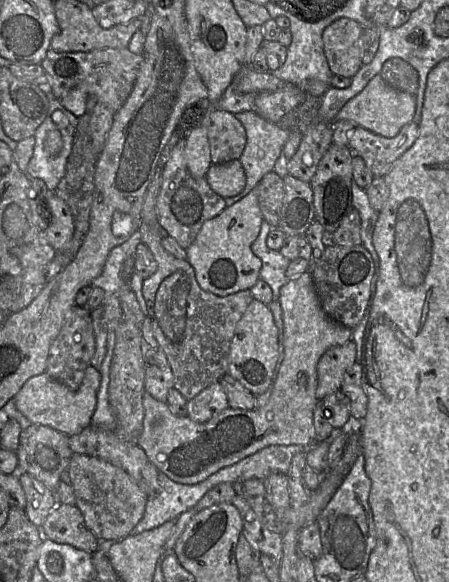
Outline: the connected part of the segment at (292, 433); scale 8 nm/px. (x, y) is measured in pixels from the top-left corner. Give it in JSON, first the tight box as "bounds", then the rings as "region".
{"bounds":[134,273,353,484],"region":[[[311,273],[290,278],[281,288],[278,299],[282,308],[284,325],[284,359],[280,365],[272,393],[266,404],[260,408],[239,409],[227,407],[204,423],[198,423],[188,416],[174,415],[166,402],[161,402],[145,391],[143,395],[143,430],[134,441],[143,449],[157,469],[175,482],[196,484],[223,467],[232,465],[272,444],[310,446],[316,441],[313,424],[314,409],[319,401],[316,397],[317,363],[329,348],[343,345],[352,338],[353,329],[330,319],[323,311]]]}

